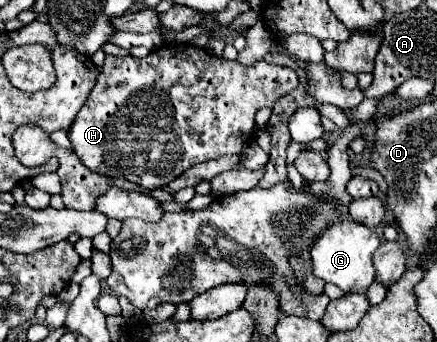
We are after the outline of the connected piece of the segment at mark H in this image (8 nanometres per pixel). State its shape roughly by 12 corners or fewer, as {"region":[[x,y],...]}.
{"region":[[189,43],[105,55],[69,129],[95,173],[163,187],[239,155],[289,67]]}

